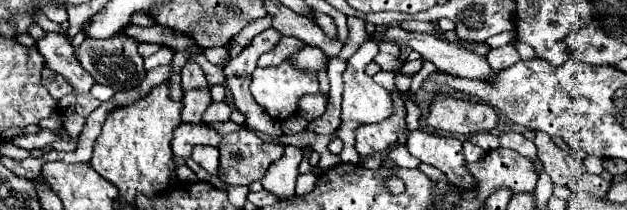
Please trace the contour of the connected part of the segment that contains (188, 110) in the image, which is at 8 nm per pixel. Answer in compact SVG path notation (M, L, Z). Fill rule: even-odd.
M205 88L205 90L187 90L185 96L183 96L183 110L181 110L183 122L199 124L201 114L209 106L209 102L211 102L209 88Z

